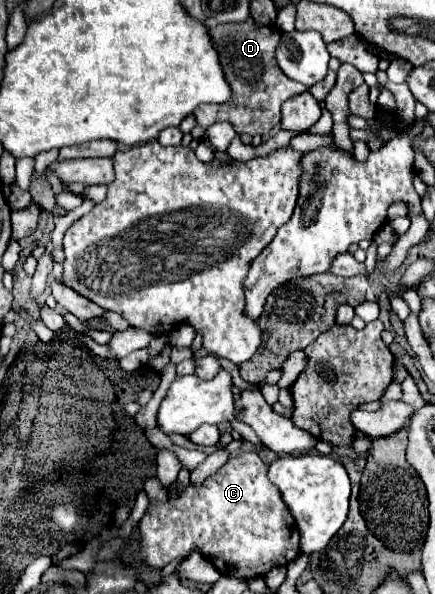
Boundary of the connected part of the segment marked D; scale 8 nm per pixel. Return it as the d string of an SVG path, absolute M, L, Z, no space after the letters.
M252 18L242 24L218 24L210 28L210 36L214 46L220 54L220 64L224 68L224 76L232 88L232 100L224 104L200 104L194 116L198 126L208 128L214 122L230 122L236 134L250 134L250 136L264 136L280 122L280 106L290 96L302 94L308 88L284 76L278 68L274 50L280 42L282 32L276 26L256 26Z

